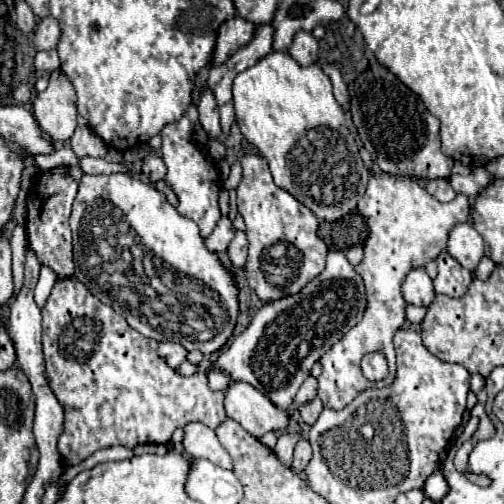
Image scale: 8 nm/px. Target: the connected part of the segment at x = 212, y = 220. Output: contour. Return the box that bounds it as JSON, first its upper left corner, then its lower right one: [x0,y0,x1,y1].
[161,104,221,238]

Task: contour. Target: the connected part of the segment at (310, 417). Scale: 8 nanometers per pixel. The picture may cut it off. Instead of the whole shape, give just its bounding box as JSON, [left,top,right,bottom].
[299,398,323,424]

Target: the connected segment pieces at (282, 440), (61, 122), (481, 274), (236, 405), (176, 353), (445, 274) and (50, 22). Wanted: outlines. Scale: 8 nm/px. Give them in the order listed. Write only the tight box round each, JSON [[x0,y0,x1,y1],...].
[[273,432,301,466],[33,70,77,142],[473,256,495,280],[225,382,289,438],[159,342,187,368],[433,252,471,298],[33,16,61,50]]

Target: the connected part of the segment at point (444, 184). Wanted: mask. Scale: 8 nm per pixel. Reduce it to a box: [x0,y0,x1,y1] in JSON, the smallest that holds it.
[433,180,455,202]

